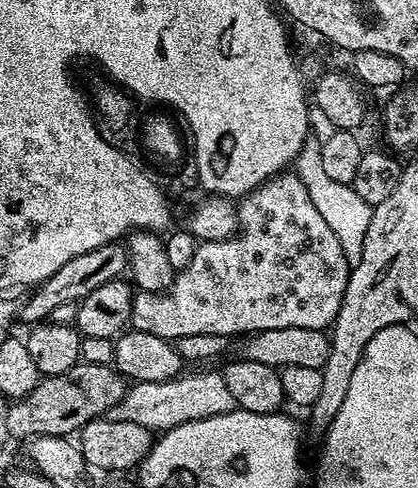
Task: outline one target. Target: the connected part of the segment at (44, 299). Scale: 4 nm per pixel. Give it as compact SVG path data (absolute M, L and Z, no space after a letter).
M121 242L109 243L100 249L82 253L80 257L72 257L72 261L68 261L60 269L56 269L56 273L52 273L52 277L48 277L43 283L39 283L37 287L33 288L31 295L34 296L23 305L20 319L23 319L26 325L37 325L49 320L56 309L69 308L71 305L81 303L88 297L88 293L92 293L92 289L100 289L100 285L119 278L127 267L127 248Z

